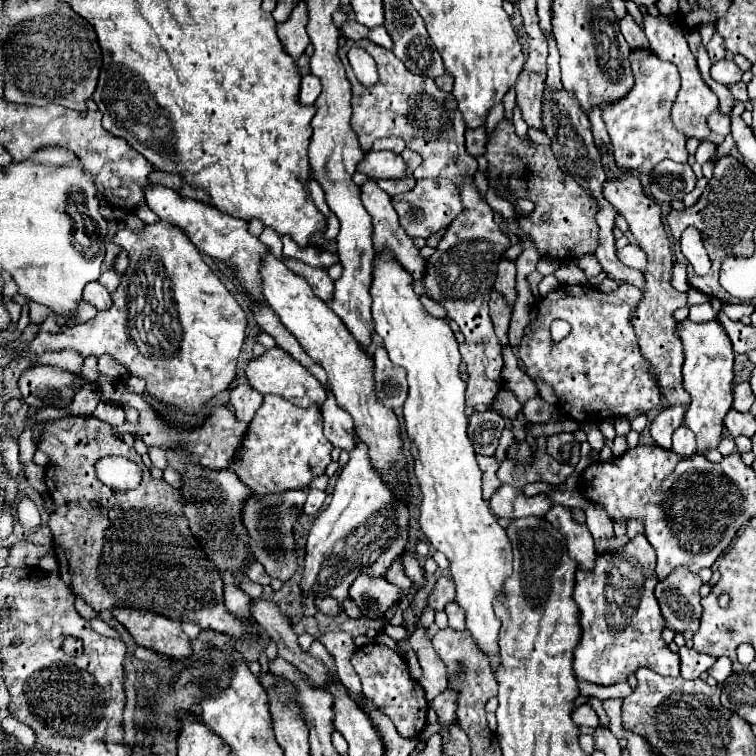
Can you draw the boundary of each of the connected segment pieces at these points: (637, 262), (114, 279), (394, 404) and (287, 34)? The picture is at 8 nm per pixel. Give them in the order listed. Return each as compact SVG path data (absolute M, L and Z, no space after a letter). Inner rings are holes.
M632 243L626 245L626 247L622 247L622 249L618 249L616 253L618 253L618 259L624 265L628 265L628 267L634 267L634 269L644 271L644 267L648 265L648 255L644 255L644 251L640 247L632 245Z
M106 269L102 275L100 275L100 279L98 279L110 293L114 293L116 291L116 287L118 287L118 283L120 283L120 277L118 277L118 273L116 271L112 271L112 269Z
M378 347L372 355L374 359L374 379L376 379L376 397L390 409L400 409L404 405L408 383L406 371L402 367L392 365L384 347Z
M300 1L290 19L286 23L280 23L278 25L278 39L284 47L284 51L294 59L298 61L300 55L304 53L304 49L308 47L310 43L310 37L306 33L306 21L308 21L308 15L306 15L306 3Z

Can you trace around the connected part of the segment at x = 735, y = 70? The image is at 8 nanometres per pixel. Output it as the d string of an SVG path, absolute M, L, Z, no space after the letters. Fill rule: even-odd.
M722 59L714 63L710 73L712 73L712 79L716 79L722 85L732 85L742 79L742 69L732 59Z

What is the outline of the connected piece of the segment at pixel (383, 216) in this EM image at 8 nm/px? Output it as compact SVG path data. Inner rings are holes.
M368 179L360 189L362 189L362 191L360 191L362 203L364 203L366 211L370 213L372 225L374 225L374 237L372 237L372 239L374 239L374 249L376 249L376 253L378 253L378 255L388 253L388 255L390 255L392 259L396 259L414 279L420 279L422 273L424 273L424 267L426 267L426 259L418 255L418 249L414 247L412 239L410 239L410 237L404 233L404 229L400 227L398 215L396 215L392 203L390 203L390 197L388 197L384 191L380 191L380 187L376 185L376 181L372 181L372 179Z

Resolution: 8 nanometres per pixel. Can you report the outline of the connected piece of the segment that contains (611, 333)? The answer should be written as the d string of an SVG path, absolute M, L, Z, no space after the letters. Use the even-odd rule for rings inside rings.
M620 283L620 287L618 287L616 291L612 291L612 293L602 293L602 291L594 289L594 287L590 289L590 287L584 287L584 285L560 285L556 291L548 293L542 301L538 301L536 305L532 305L532 309L530 309L530 325L526 327L524 337L522 337L522 341L520 341L518 346L519 358L522 360L522 363L524 363L524 369L526 369L526 373L528 373L530 379L540 379L540 381L544 381L546 385L550 385L550 387L554 389L554 393L556 393L556 397L558 397L558 401L560 401L560 407L562 407L574 421L578 421L578 423L592 423L592 421L596 421L596 419L600 419L600 417L608 417L608 415L610 415L610 417L626 417L626 415L636 413L636 411L640 411L640 413L650 413L650 411L656 411L656 409L660 407L660 403L662 403L660 387L658 387L654 375L648 371L652 365L644 359L644 355L642 355L642 351L640 351L640 347L638 347L638 343L636 343L636 333L634 333L634 327L632 327L632 315L636 313L636 307L638 307L640 299L642 299L642 291L636 289L636 287L632 287L632 285L628 285L628 283ZM556 319L564 319L564 321L568 321L568 323L572 325L572 331L568 333L568 337L564 337L564 339L558 341L558 343L554 343L554 341L552 341L552 335L550 335L550 325L552 325L552 321L556 321Z

